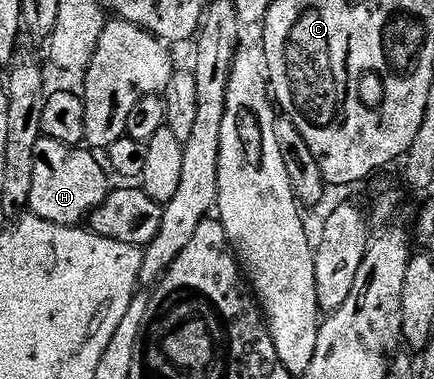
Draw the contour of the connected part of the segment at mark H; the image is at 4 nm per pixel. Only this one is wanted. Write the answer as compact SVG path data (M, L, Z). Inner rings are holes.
M46 138L39 139L37 146L33 146L33 190L30 211L51 224L82 225L91 213L101 206L101 202L105 202L109 191L108 169L101 160L99 165L99 160L94 155L98 156L83 146L62 144Z

